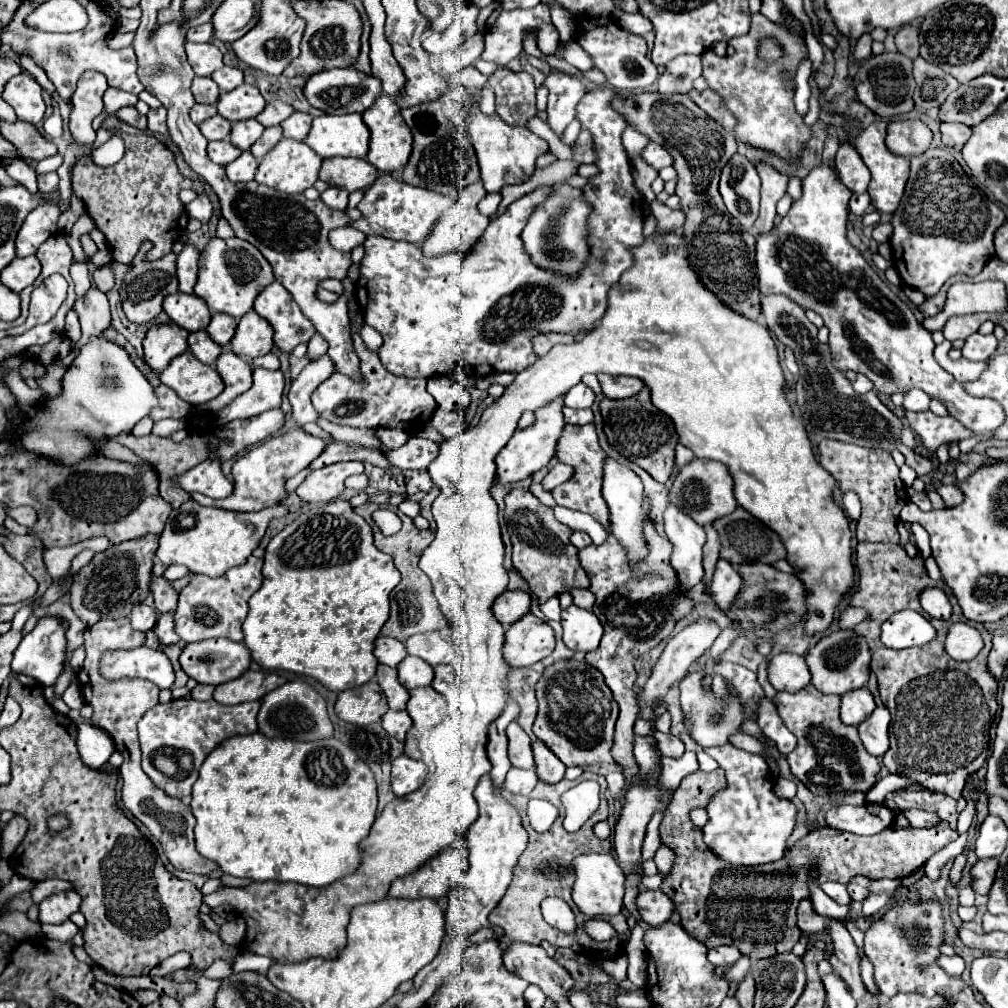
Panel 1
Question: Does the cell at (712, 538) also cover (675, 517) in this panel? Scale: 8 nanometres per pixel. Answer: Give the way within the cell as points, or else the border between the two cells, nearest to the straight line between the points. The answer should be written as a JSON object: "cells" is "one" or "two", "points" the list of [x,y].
{"cells":"two","points":[[703,580],[704,566],[702,563],[702,557],[703,548],[705,547],[707,541],[707,533],[705,527]]}

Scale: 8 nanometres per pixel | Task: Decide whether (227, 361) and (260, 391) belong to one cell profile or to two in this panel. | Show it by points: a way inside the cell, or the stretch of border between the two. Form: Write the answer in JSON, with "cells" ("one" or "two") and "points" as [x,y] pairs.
{"cells":"two","points":[[215,416],[219,410],[229,407],[229,404],[237,396],[251,388],[253,366]]}

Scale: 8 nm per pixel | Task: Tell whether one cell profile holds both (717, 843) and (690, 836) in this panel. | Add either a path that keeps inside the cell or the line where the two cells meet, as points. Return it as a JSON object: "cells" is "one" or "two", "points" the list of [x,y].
{"cells":"two","points":[[702,829],[702,839],[707,848],[715,856],[718,856],[718,859],[732,865],[758,866],[776,862],[783,858],[786,849]]}

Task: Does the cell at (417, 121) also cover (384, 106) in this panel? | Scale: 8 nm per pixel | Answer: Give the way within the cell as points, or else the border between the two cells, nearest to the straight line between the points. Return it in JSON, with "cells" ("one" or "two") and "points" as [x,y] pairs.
{"cells":"two","points":[[402,109],[401,114],[403,120],[405,120],[406,125],[411,129],[413,135],[412,152],[409,161],[407,162],[405,169],[403,170]]}

